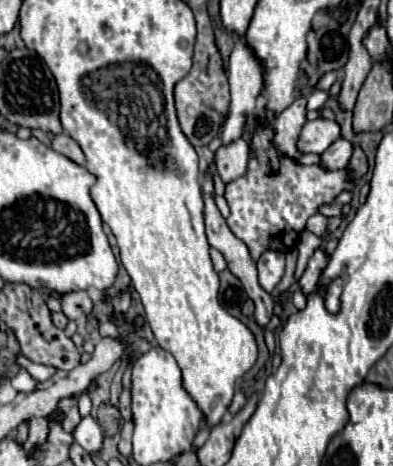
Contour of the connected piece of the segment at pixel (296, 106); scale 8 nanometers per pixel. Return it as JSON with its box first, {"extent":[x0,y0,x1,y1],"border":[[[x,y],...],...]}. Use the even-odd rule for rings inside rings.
{"extent":[273,97,307,159],"border":[[[301,97],[297,99],[287,111],[283,111],[279,117],[275,117],[273,127],[275,127],[275,145],[283,155],[289,155],[293,159],[299,159],[303,153],[297,147],[299,135],[303,125],[307,123],[307,99]]]}

